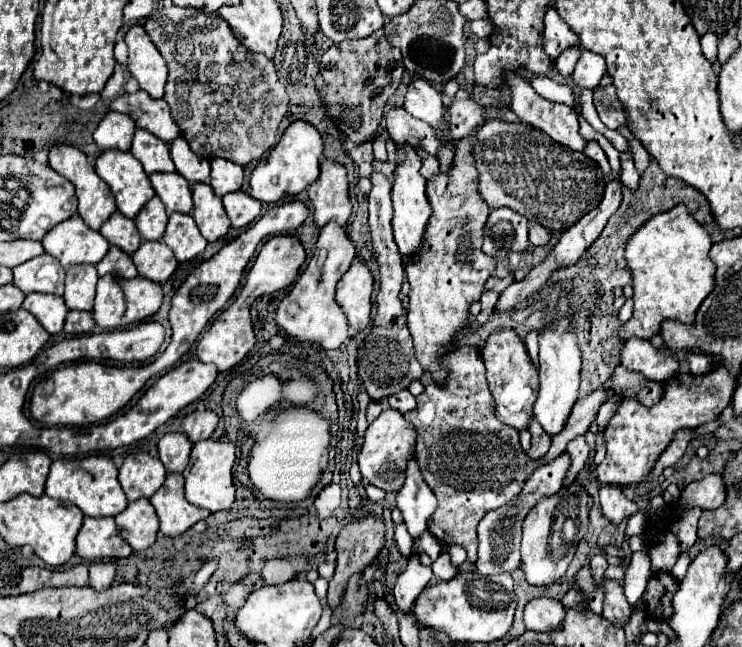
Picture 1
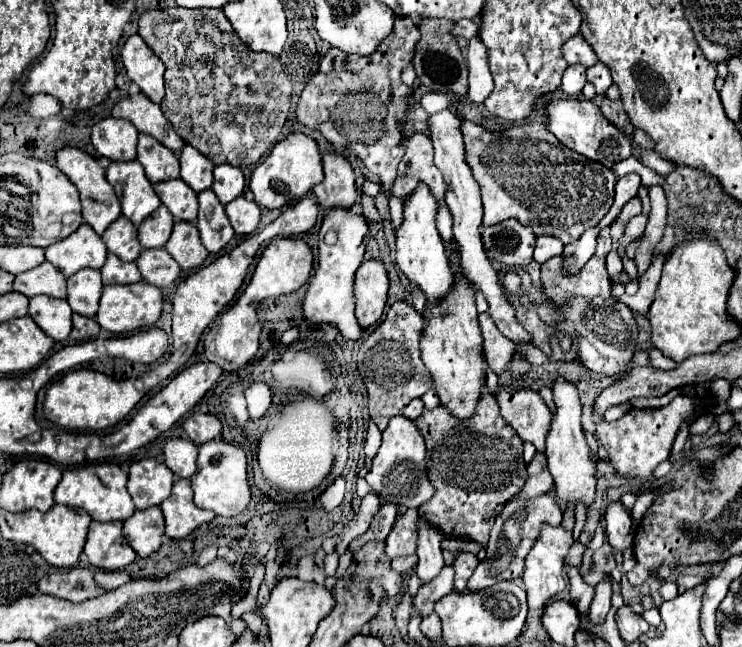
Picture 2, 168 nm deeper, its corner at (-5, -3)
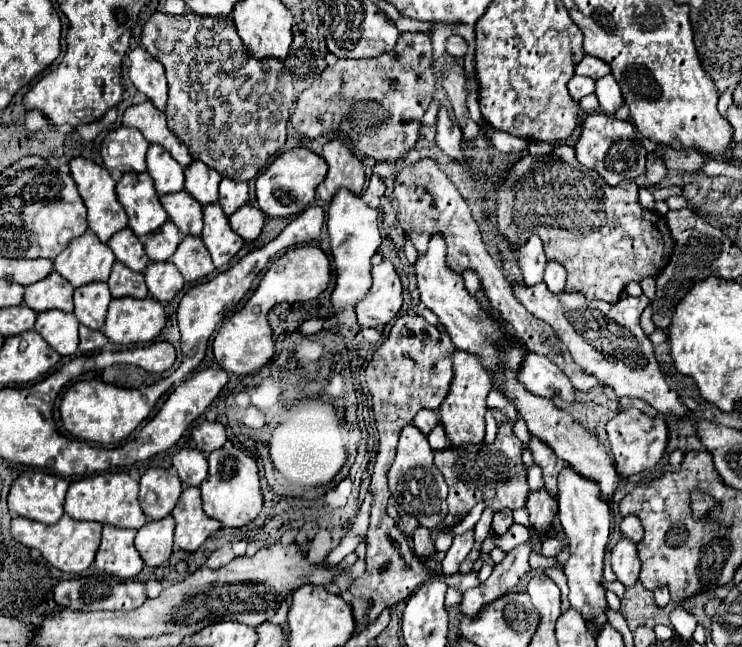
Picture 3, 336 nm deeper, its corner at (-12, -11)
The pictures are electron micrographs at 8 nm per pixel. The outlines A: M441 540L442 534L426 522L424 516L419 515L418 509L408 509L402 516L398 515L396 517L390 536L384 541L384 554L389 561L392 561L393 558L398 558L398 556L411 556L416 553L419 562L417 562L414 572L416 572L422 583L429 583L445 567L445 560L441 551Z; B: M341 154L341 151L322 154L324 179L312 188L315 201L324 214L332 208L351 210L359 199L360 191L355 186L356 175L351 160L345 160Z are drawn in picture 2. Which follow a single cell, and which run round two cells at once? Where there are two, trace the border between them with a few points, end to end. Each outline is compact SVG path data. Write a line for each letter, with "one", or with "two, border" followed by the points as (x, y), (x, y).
A: two, border (418, 514), (415, 523), (417, 534), (416, 552)
B: one

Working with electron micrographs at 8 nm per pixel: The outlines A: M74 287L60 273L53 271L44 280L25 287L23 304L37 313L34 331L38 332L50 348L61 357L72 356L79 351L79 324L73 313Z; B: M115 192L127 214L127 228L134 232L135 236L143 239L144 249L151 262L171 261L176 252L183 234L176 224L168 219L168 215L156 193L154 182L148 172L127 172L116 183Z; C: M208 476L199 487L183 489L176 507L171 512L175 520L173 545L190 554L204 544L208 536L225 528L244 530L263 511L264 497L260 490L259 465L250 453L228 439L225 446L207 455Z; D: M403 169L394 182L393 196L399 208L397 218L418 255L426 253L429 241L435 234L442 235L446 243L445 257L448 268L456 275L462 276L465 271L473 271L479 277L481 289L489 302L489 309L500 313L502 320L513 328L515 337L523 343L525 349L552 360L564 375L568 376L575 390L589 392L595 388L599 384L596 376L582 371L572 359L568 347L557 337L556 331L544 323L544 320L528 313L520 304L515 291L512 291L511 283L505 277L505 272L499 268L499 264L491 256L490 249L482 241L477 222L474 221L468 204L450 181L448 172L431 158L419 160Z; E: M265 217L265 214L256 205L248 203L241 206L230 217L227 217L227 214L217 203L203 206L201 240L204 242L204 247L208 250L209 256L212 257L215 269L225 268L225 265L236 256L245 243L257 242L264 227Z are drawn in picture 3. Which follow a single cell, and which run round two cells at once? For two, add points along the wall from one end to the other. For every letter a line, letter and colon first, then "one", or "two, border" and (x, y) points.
A: two, border (37, 313), (47, 309), (59, 309), (72, 313)
B: two, border (167, 218), (159, 228), (142, 238)
C: two, border (199, 486), (202, 509), (216, 519), (224, 528)
D: one
E: two, border (229, 217), (229, 225), (245, 242)

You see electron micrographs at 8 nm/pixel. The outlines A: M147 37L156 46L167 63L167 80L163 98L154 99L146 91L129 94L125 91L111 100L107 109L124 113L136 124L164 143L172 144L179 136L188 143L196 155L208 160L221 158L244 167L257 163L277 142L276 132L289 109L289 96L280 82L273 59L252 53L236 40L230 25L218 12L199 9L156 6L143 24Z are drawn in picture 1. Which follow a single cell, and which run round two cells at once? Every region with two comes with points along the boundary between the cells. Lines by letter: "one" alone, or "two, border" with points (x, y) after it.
A: two, border (164, 98), (171, 118), (179, 129), (180, 135)

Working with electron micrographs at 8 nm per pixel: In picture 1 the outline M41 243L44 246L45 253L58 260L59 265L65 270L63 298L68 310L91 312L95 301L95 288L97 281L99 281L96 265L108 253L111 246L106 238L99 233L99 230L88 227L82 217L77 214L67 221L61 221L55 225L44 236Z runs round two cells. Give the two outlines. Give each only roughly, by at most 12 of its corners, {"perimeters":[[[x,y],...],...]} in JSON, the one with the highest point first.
{"perimeters":[[[79,217],[41,241],[63,270],[97,265],[111,245]],[[95,265],[65,270],[68,310],[91,312],[99,275]]]}

